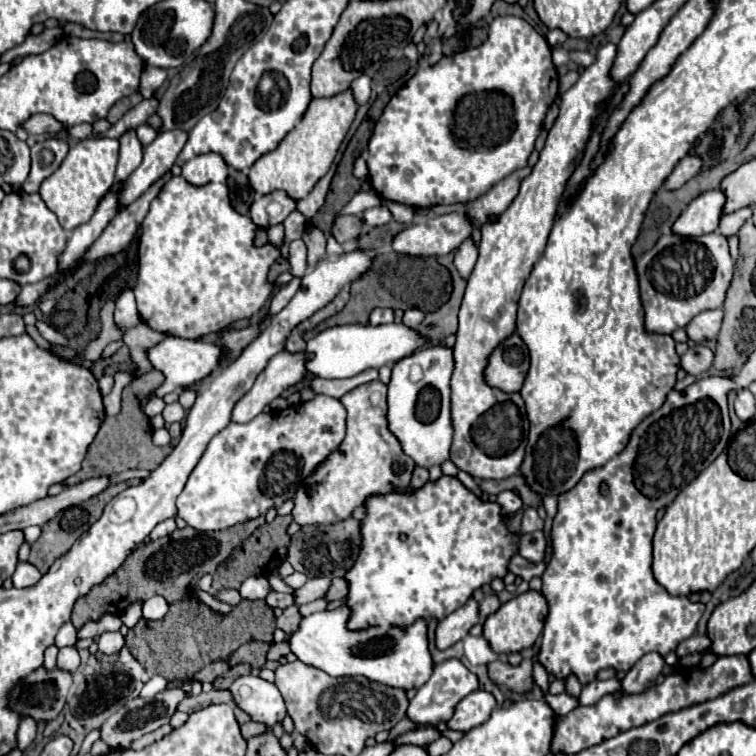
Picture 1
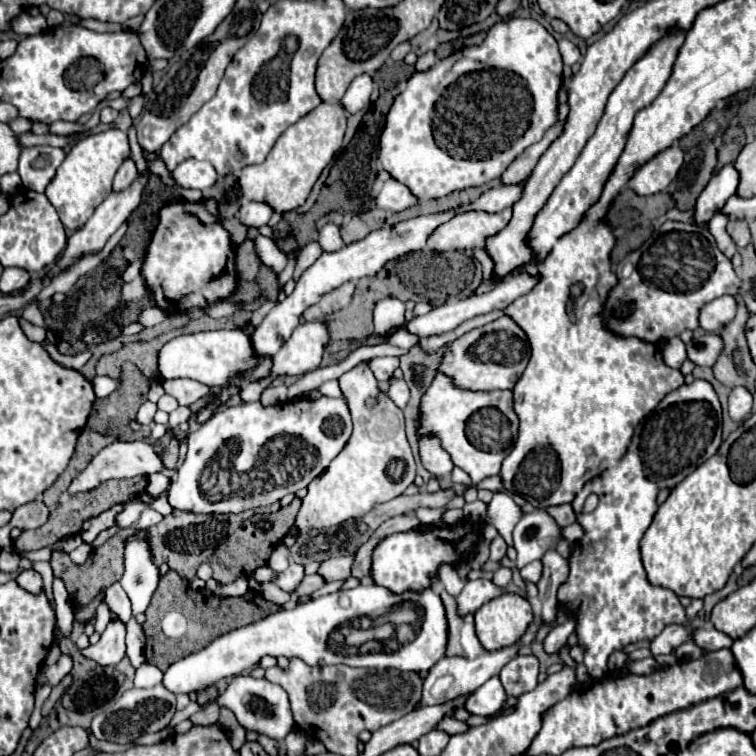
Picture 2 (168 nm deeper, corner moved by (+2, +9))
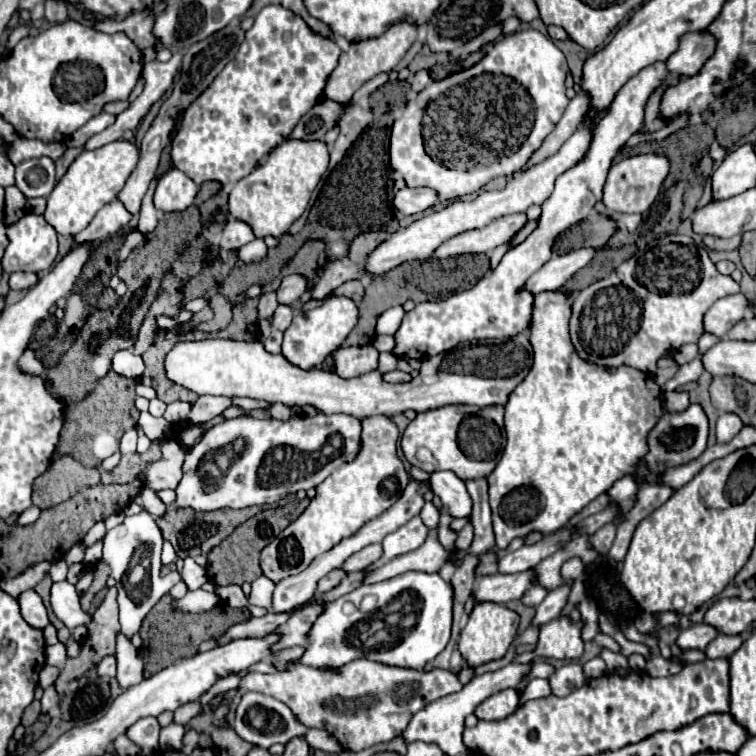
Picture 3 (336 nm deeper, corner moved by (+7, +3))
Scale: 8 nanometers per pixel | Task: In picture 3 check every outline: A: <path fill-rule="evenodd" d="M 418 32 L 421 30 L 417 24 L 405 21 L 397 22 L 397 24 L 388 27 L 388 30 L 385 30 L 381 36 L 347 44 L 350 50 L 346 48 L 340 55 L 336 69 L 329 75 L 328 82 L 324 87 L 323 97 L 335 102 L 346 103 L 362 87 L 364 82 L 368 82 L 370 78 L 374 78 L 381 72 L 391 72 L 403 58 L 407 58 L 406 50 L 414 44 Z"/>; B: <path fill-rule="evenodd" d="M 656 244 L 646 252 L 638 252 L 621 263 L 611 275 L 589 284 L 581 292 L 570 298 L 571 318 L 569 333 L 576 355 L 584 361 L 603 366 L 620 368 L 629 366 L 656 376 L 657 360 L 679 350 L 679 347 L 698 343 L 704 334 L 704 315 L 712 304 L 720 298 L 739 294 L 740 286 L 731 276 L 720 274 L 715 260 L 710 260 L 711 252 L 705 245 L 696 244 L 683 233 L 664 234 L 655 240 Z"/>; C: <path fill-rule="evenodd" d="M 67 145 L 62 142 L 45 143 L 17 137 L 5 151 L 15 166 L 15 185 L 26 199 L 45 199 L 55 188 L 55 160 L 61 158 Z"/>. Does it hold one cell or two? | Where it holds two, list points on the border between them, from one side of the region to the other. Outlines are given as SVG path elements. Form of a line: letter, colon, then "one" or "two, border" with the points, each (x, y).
A: one
B: one
C: two, border (54, 161), (48, 155), (40, 155), (38, 157), (24, 158), (15, 167)

